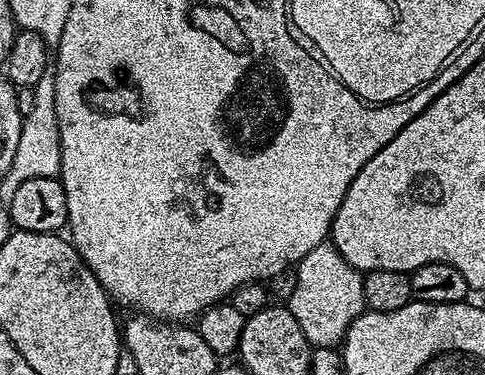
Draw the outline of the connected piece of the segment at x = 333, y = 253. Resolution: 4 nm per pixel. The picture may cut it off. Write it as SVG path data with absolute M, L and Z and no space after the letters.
M324 242L313 246L305 258L295 265L297 286L289 303L293 318L297 318L297 326L301 326L301 334L312 346L335 348L342 345L349 326L365 311L363 302L363 277L335 249L334 244Z

